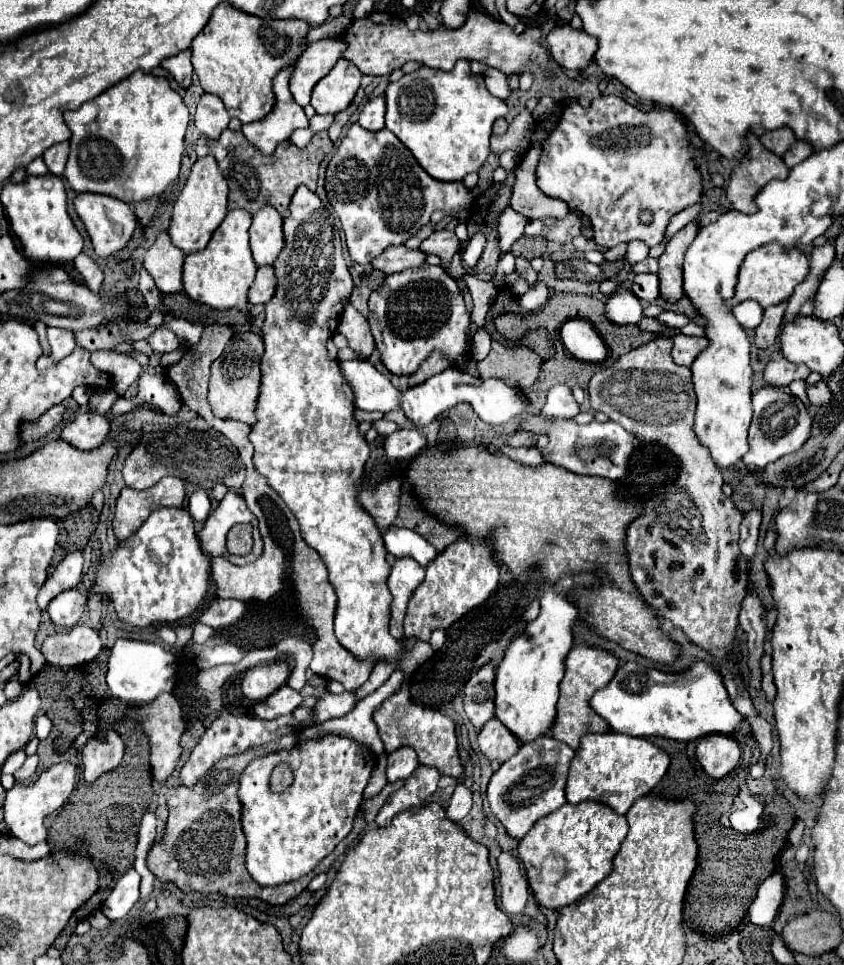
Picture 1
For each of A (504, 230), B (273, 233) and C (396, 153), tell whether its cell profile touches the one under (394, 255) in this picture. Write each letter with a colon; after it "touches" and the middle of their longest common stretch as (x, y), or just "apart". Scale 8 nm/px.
A: apart
B: apart
C: touches (385, 250)

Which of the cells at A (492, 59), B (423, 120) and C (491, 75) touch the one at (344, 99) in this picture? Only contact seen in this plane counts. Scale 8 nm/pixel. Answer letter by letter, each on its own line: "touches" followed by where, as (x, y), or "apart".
A: touches (354, 64)
B: apart
C: apart

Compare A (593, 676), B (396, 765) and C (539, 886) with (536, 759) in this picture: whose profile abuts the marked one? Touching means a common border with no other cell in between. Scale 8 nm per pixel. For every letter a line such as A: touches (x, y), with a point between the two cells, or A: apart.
A: touches (563, 742)
B: apart
C: touches (542, 817)

